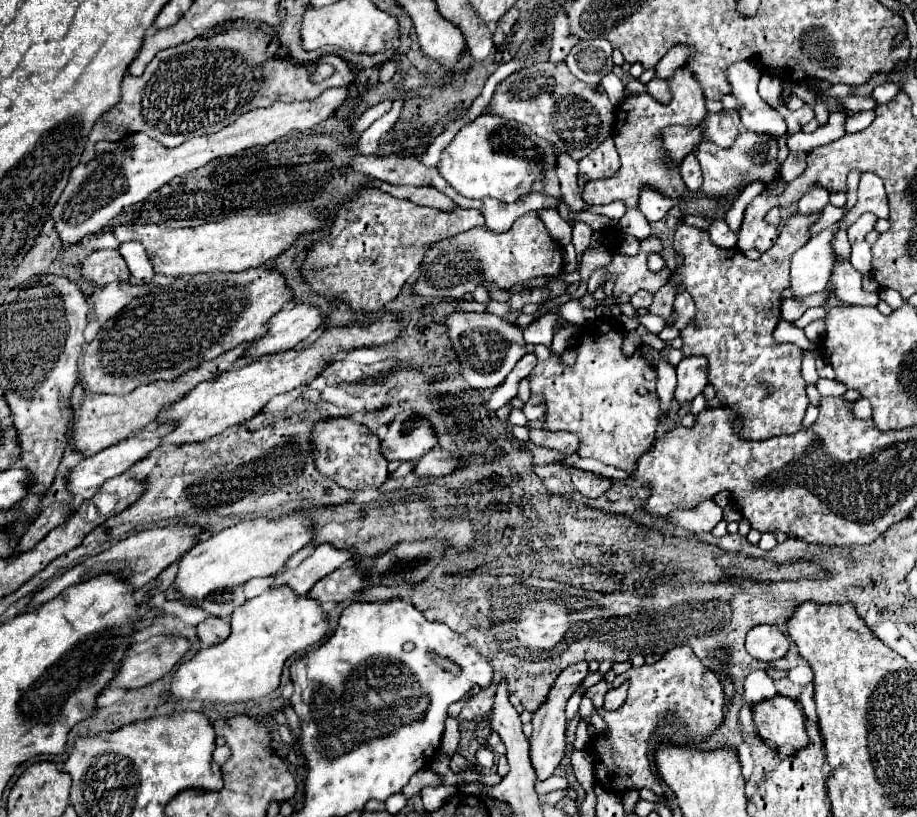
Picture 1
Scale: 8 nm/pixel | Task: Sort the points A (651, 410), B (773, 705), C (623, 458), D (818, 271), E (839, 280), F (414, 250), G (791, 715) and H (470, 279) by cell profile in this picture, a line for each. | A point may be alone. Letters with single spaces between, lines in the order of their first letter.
A C
B G
D
E
F
H

